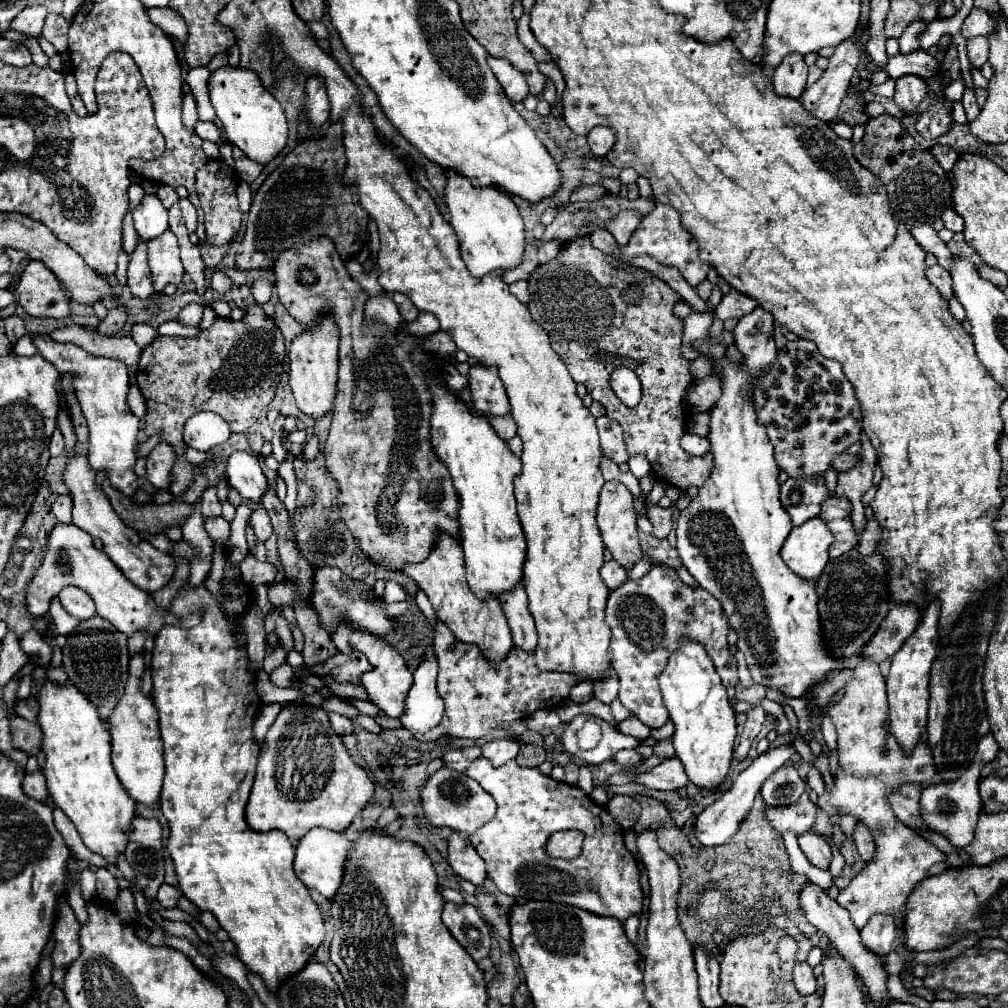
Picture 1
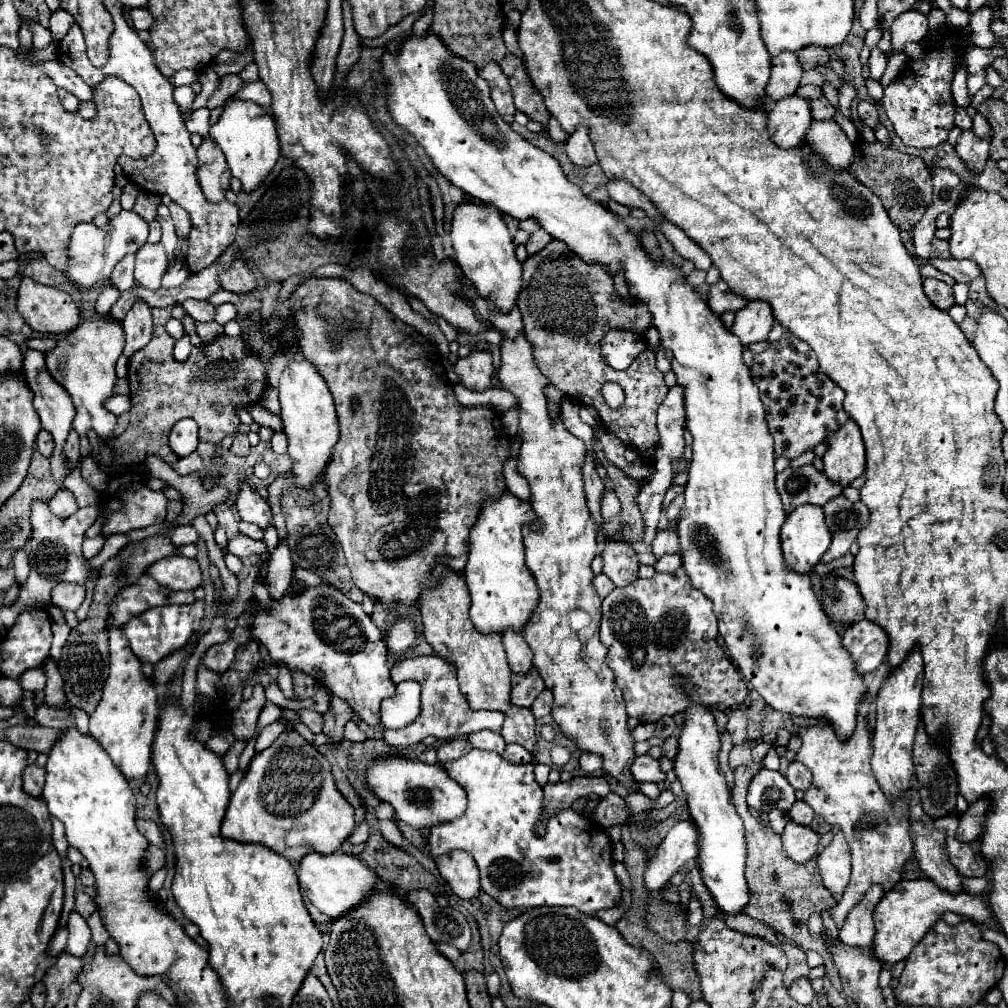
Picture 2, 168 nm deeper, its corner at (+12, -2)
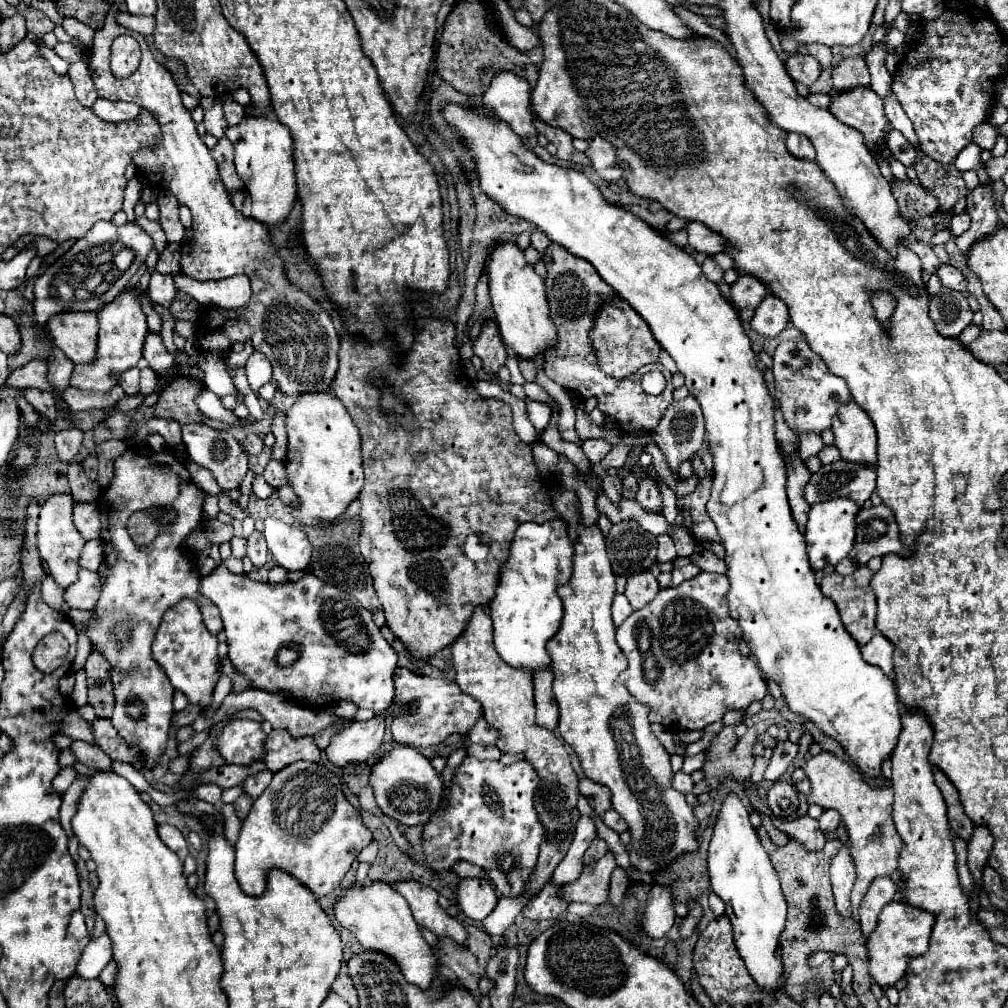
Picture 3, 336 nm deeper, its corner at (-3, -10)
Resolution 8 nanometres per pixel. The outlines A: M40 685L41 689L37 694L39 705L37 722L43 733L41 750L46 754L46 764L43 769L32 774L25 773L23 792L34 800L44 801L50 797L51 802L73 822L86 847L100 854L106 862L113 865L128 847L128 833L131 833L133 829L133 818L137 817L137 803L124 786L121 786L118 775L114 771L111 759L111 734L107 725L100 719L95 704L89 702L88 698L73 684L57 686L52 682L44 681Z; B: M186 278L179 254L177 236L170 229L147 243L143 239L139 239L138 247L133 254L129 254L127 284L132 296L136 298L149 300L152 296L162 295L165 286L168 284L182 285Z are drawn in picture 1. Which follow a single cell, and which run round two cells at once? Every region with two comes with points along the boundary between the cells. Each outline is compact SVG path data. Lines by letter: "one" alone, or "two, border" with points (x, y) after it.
A: two, border (43, 769), (42, 773), (49, 796)
B: two, border (147, 243), (146, 261), (151, 273), (153, 288), (157, 294)

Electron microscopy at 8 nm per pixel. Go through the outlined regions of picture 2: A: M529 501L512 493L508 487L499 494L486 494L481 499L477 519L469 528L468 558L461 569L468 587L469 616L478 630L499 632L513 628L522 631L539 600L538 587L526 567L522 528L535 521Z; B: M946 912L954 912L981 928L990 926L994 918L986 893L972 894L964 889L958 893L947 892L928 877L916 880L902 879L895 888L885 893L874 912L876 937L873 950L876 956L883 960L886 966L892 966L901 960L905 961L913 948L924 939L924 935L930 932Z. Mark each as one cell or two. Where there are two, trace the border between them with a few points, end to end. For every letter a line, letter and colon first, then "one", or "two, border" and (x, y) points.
A: one
B: one

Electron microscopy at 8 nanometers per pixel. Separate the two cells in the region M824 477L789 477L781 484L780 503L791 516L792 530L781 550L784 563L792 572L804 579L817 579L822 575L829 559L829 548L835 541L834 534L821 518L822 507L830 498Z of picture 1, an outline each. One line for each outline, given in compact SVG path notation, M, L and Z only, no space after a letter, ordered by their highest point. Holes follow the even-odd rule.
M789 477L786 482L781 484L780 503L791 516L793 527L801 526L809 518L821 515L822 507L830 498L830 492L826 487L824 477Z
M821 515L815 516L801 526L792 527L783 544L781 557L801 578L817 579L830 561L829 548L834 541L834 534L826 527Z

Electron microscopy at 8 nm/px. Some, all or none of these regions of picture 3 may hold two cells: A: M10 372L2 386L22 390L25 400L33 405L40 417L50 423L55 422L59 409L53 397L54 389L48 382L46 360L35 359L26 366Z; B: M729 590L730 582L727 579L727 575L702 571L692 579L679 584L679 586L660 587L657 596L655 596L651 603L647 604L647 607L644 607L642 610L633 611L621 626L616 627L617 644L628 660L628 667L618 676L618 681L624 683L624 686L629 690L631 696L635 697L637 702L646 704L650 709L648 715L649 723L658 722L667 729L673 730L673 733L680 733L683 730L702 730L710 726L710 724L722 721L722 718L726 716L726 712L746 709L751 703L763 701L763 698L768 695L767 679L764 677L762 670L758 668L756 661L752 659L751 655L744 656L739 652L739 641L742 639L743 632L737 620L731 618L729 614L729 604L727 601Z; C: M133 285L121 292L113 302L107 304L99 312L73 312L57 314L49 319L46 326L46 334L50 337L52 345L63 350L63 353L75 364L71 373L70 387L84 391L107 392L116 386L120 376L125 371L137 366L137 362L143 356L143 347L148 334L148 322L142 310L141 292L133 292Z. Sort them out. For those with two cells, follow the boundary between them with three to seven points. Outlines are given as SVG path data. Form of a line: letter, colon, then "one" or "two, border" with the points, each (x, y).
A: two, border (22, 391), (26, 387), (34, 387), (52, 393)
B: one
C: two, border (96, 313), (97, 349), (95, 358), (90, 363), (76, 365)

